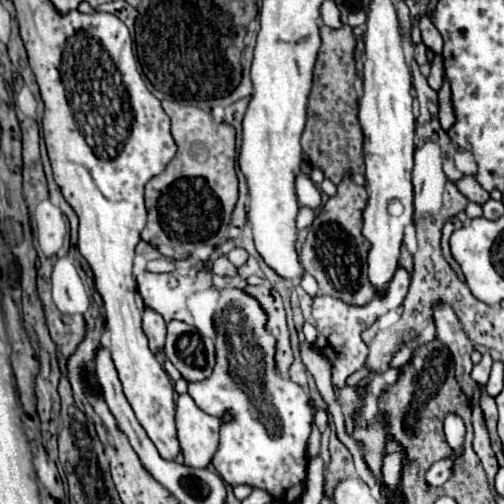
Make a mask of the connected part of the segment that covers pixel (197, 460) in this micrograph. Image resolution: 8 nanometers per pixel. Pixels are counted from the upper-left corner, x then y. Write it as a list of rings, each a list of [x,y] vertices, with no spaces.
[[[180,394],[176,402],[178,440],[184,454],[184,464],[206,468],[218,448],[220,420],[204,414],[190,394]]]

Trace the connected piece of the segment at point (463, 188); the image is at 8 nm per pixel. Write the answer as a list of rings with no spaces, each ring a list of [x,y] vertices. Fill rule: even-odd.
[[[462,176],[462,178],[456,182],[456,186],[458,186],[458,190],[460,190],[468,200],[472,200],[472,202],[476,202],[476,204],[484,204],[484,202],[490,198],[490,194],[488,194],[472,176]]]

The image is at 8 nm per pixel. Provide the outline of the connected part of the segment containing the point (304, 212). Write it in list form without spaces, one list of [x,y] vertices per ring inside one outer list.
[[[302,208],[302,210],[298,212],[298,216],[296,216],[296,228],[298,228],[298,230],[304,230],[304,228],[308,228],[312,222],[314,222],[314,212],[312,212],[310,208]]]

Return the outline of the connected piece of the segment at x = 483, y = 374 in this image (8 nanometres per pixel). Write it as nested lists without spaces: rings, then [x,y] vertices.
[[[484,354],[480,364],[476,364],[474,370],[472,370],[472,380],[478,382],[478,384],[486,384],[488,376],[490,376],[490,366],[492,366],[492,356]]]

